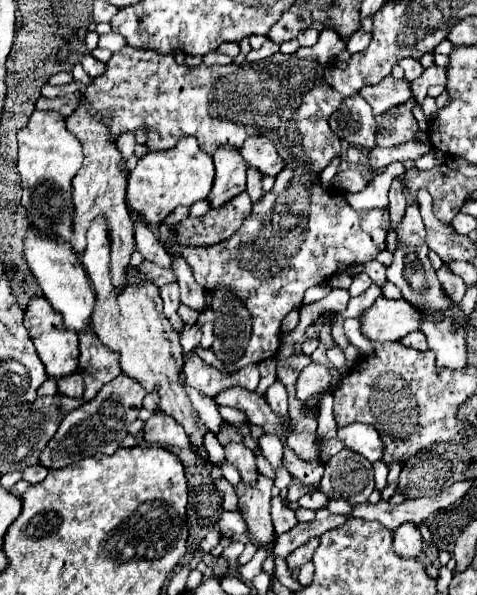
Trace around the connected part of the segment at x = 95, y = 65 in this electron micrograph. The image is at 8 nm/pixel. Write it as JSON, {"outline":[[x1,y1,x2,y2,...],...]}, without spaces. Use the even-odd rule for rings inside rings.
{"outline":[[86,54,84,58,82,58,82,66,84,66,84,70,86,70,86,74,88,76,102,76,102,72,106,72,106,64,102,64,102,62,98,62,92,54]]}

